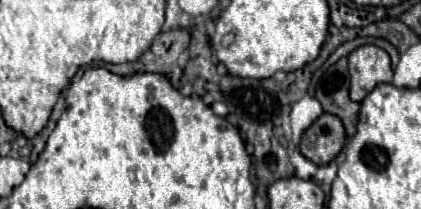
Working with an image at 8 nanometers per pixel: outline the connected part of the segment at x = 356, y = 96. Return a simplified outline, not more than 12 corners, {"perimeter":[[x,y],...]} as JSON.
{"perimeter":[[376,45],[348,55],[350,99],[392,83],[390,57]]}

